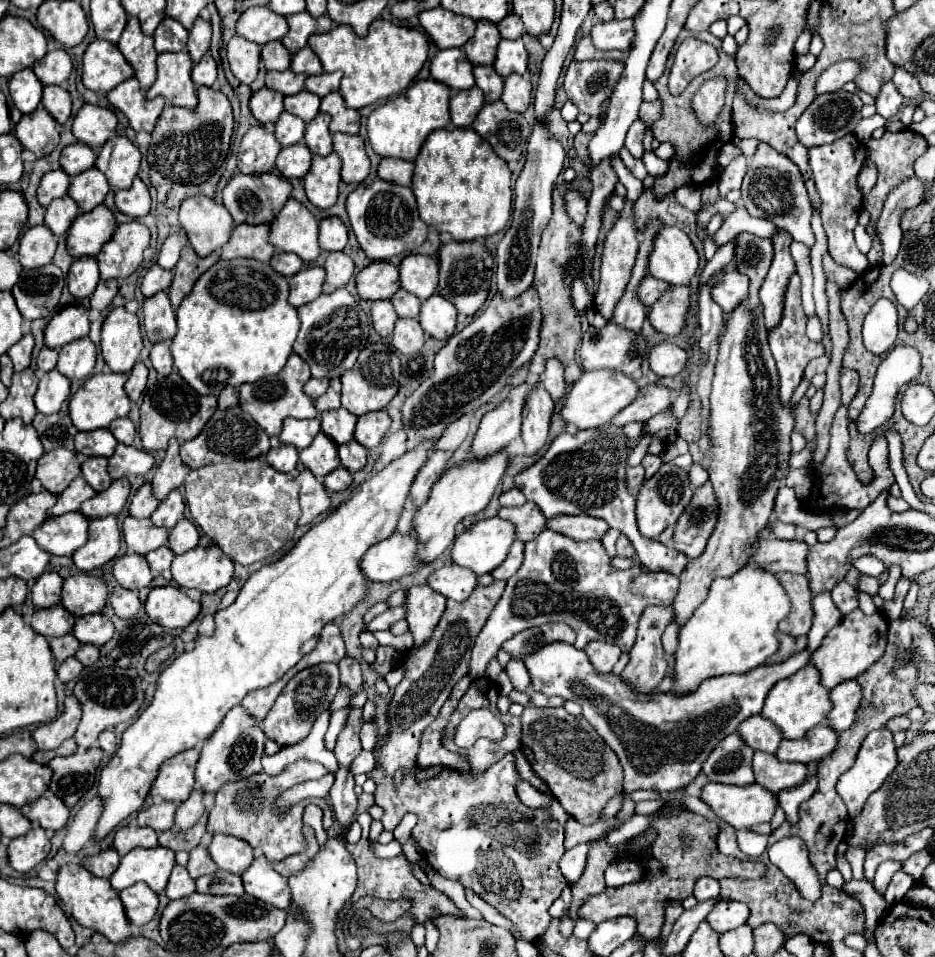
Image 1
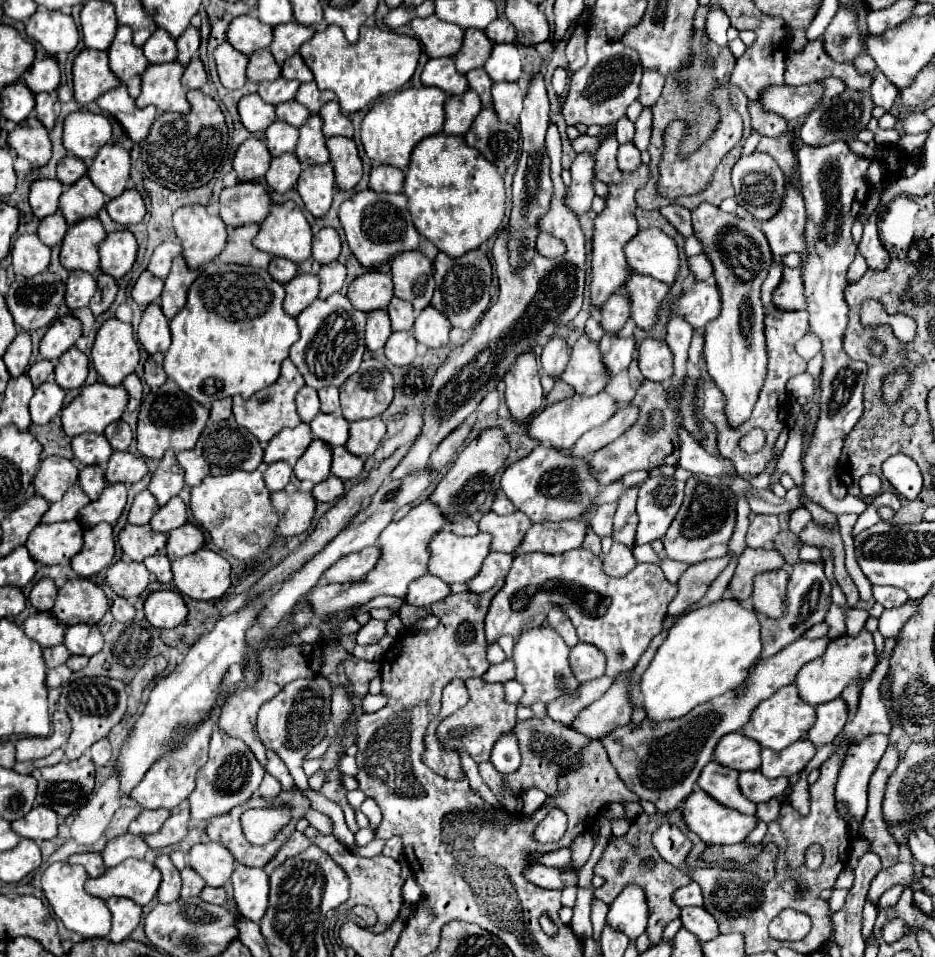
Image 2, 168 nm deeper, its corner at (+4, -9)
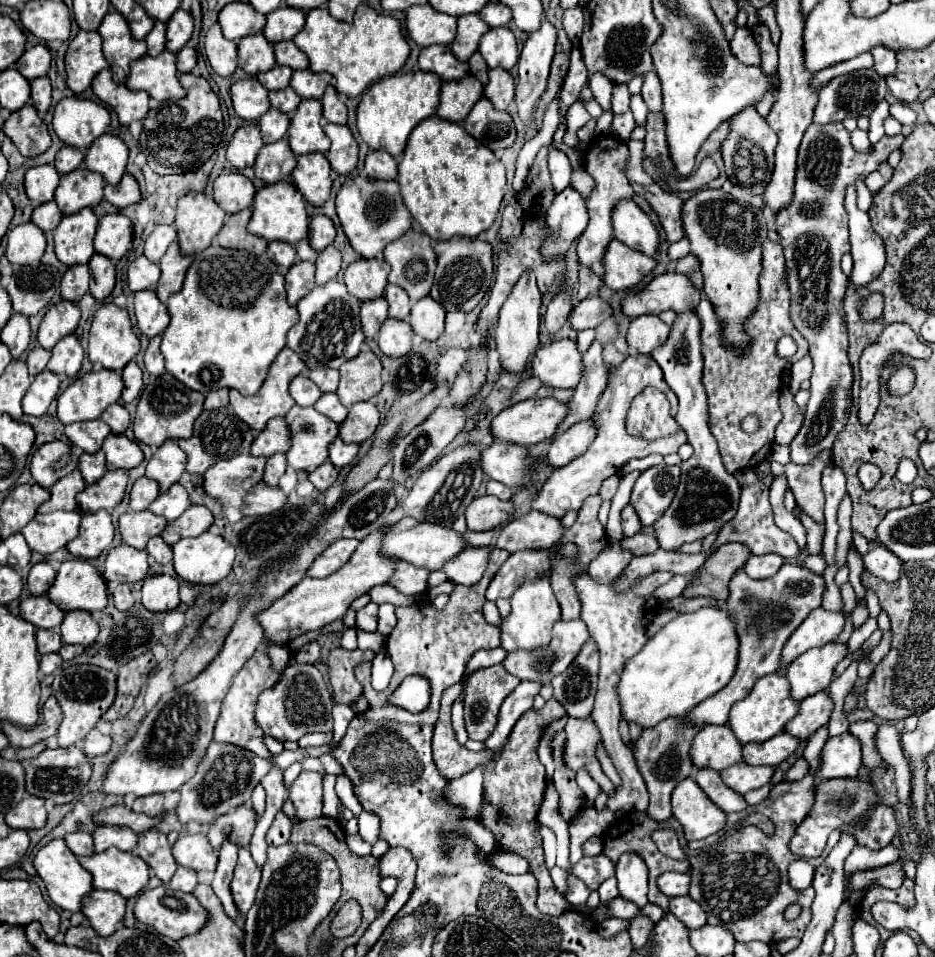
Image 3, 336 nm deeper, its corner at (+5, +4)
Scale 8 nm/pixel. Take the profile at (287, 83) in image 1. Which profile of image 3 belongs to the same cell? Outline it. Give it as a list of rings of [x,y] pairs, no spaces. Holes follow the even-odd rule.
[[[275,66],[275,68],[267,70],[267,72],[257,74],[257,80],[259,80],[267,90],[283,90],[283,88],[287,88],[287,86],[289,86],[291,74],[293,74],[293,70],[291,70],[291,68]]]

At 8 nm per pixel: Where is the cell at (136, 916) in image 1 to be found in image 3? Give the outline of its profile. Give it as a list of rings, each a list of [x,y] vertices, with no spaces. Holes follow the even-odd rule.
[[[91,890],[91,894],[81,900],[81,912],[97,934],[109,936],[125,916],[125,898],[119,898],[115,892]]]

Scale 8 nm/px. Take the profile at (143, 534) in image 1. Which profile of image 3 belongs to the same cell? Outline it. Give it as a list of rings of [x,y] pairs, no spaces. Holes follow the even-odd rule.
[[[129,510],[119,518],[119,532],[123,536],[123,542],[139,550],[145,550],[145,544],[149,542],[149,538],[159,536],[165,526],[167,526],[167,520],[163,516],[151,514],[149,510],[143,510],[143,512]]]

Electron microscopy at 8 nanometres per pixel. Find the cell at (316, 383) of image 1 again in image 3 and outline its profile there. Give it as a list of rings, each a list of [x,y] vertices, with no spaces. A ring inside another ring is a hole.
[[[299,374],[299,376],[295,376],[295,378],[291,380],[291,384],[289,384],[289,394],[293,396],[293,400],[295,400],[299,406],[313,406],[313,404],[319,400],[319,396],[321,396],[321,392],[319,392],[319,388],[315,386],[315,382],[311,382],[305,374]]]

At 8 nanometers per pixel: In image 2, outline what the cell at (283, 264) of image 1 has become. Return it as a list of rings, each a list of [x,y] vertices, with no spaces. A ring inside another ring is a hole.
[[[274,257],[272,263],[270,263],[270,267],[268,267],[268,271],[270,271],[270,275],[272,275],[278,283],[284,285],[284,283],[288,283],[292,277],[296,277],[298,267],[296,267],[296,263],[292,263],[290,259]]]

